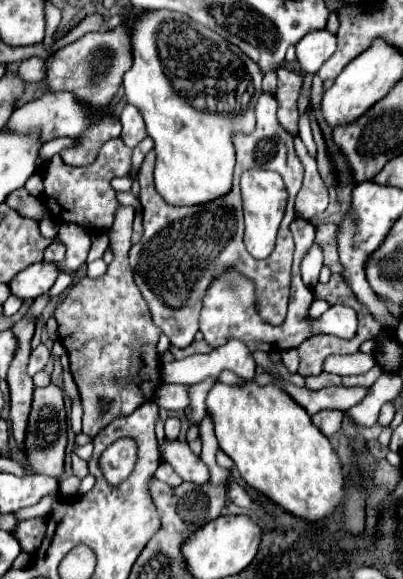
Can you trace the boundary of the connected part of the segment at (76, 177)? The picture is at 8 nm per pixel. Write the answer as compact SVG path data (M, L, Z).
M110 139L102 145L100 155L92 165L86 167L70 167L62 161L60 155L54 155L46 165L44 165L44 197L46 197L46 207L52 213L52 217L66 221L66 223L76 223L88 231L108 231L114 221L114 211L118 207L118 199L114 189L110 187L110 181L114 177L128 175L132 171L132 149L124 145L124 141Z

